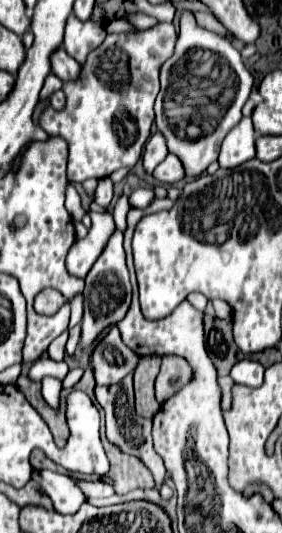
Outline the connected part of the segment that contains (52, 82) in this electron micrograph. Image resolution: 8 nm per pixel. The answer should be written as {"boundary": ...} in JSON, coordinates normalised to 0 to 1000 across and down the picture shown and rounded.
{"boundary":[[[181,135],[181,143],[167,143],[167,150],[160,150],[160,158],[152,158],[152,169],[145,169],[145,188],[167,188],[174,184],[174,176],[188,176],[195,169],[216,169],[216,161],[223,161],[223,154]]]}

